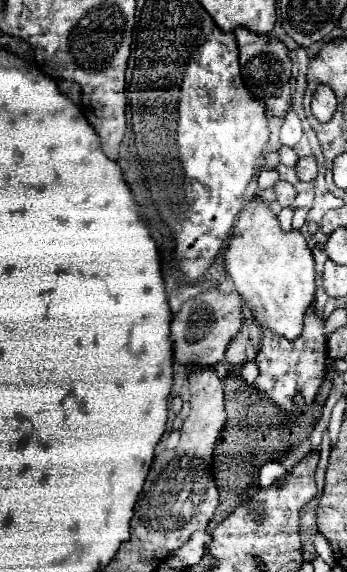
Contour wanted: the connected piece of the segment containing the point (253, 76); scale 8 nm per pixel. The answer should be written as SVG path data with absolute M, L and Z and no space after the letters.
M238 28L234 34L240 50L240 74L242 74L244 86L256 100L266 104L268 112L284 118L292 100L292 90L290 90L292 62L288 58L288 48L274 34L258 36L244 28Z

